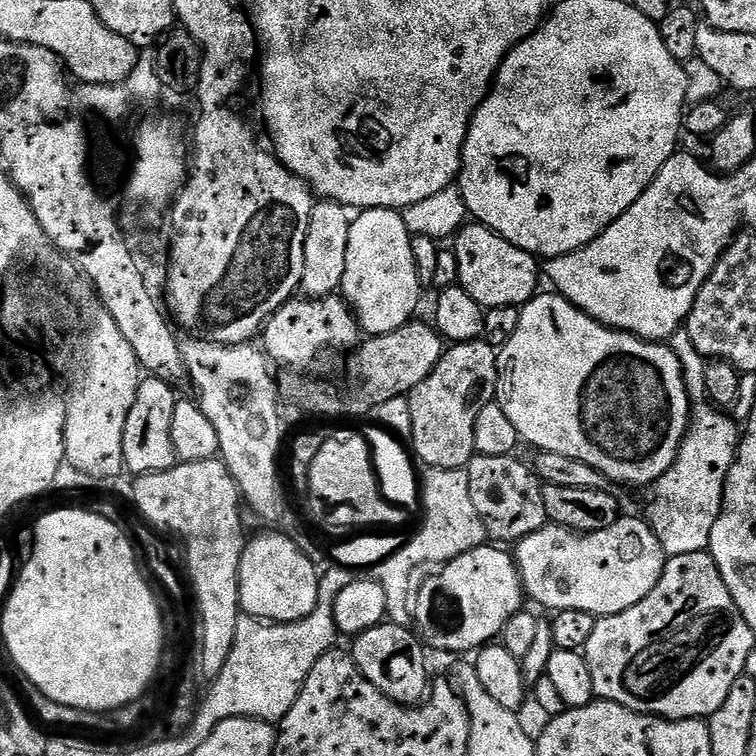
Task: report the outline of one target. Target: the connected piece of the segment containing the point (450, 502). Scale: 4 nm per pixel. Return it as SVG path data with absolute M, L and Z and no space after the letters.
M428 468L425 473L426 476L424 478L423 475L420 486L422 517L424 516L424 522L420 530L413 537L410 536L404 547L400 548L391 558L369 569L368 572L368 578L379 582L379 585L386 591L387 619L396 625L405 625L406 618L404 618L404 612L407 606L409 609L412 598L410 582L418 568L422 567L425 563L443 566L472 549L480 548L487 541L485 524L475 509L474 502L470 499L469 474L467 469Z

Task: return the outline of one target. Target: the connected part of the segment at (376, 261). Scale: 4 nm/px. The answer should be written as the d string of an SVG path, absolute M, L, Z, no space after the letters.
M365 208L359 213L360 217L355 217L352 220L350 226L350 246L346 246L346 274L342 278L340 283L340 292L345 300L348 301L353 312L356 313L356 321L360 323L361 329L369 337L373 336L385 336L390 334L394 330L398 330L402 325L409 323L413 319L412 316L416 312L416 307L420 304L420 291L422 291L422 285L420 283L420 275L416 269L416 263L414 262L414 250L412 249L412 237L413 235L408 232L407 226L404 222L404 217L397 209L394 208Z

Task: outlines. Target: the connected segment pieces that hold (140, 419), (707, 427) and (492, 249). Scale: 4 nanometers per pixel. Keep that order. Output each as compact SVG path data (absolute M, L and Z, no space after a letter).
M156 376L141 379L137 396L126 416L122 433L122 454L124 466L133 477L149 476L170 470L176 463L174 441L170 439L170 418L174 418L174 406L178 399L177 389L162 382Z
M688 331L675 332L670 337L670 347L678 358L678 366L682 366L690 419L670 470L666 470L666 474L662 474L662 478L654 485L656 501L648 508L646 523L668 556L681 556L703 552L708 547L714 522L722 510L724 483L728 481L736 452L740 448L742 428L735 419L709 401L706 394L706 357L694 350L694 342L690 342Z
M468 222L454 236L454 251L456 253L456 275L459 287L474 298L481 308L487 310L498 306L514 306L520 308L537 295L542 280L542 268L537 257L526 250L514 246L497 232L492 232L485 224Z

